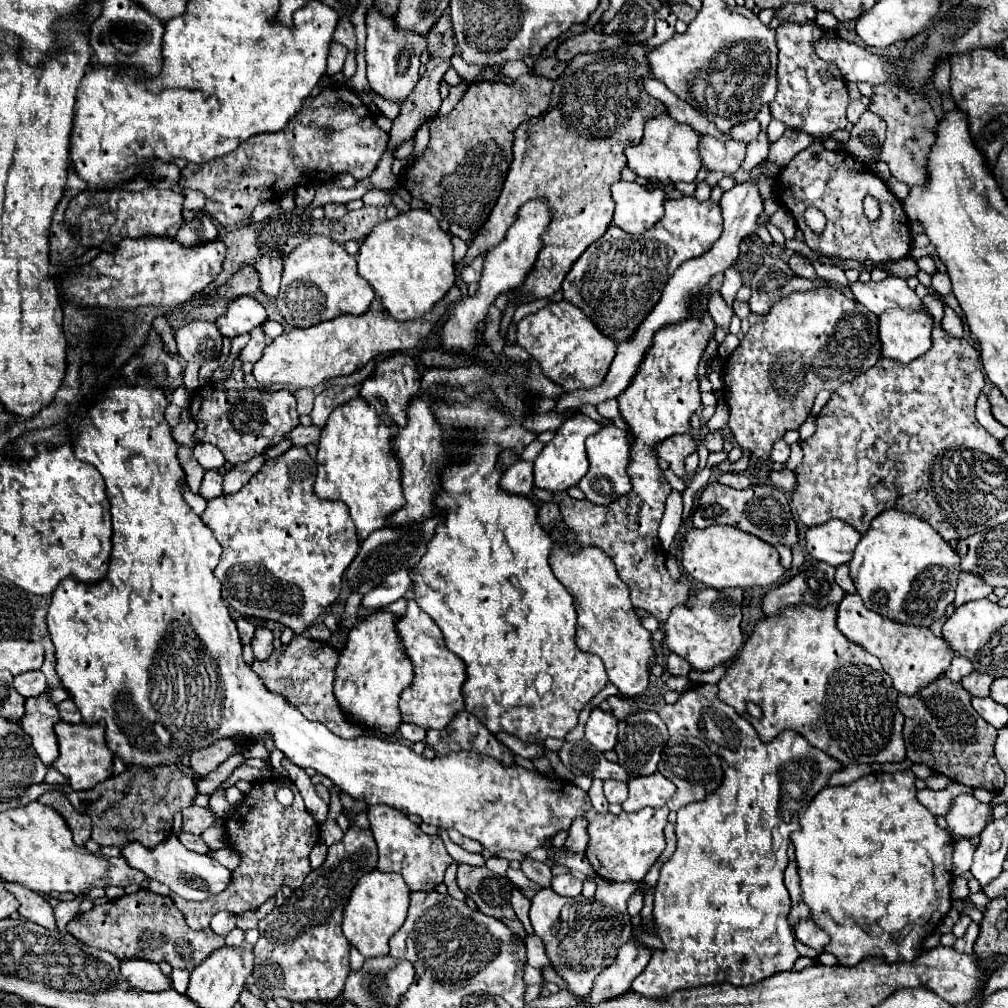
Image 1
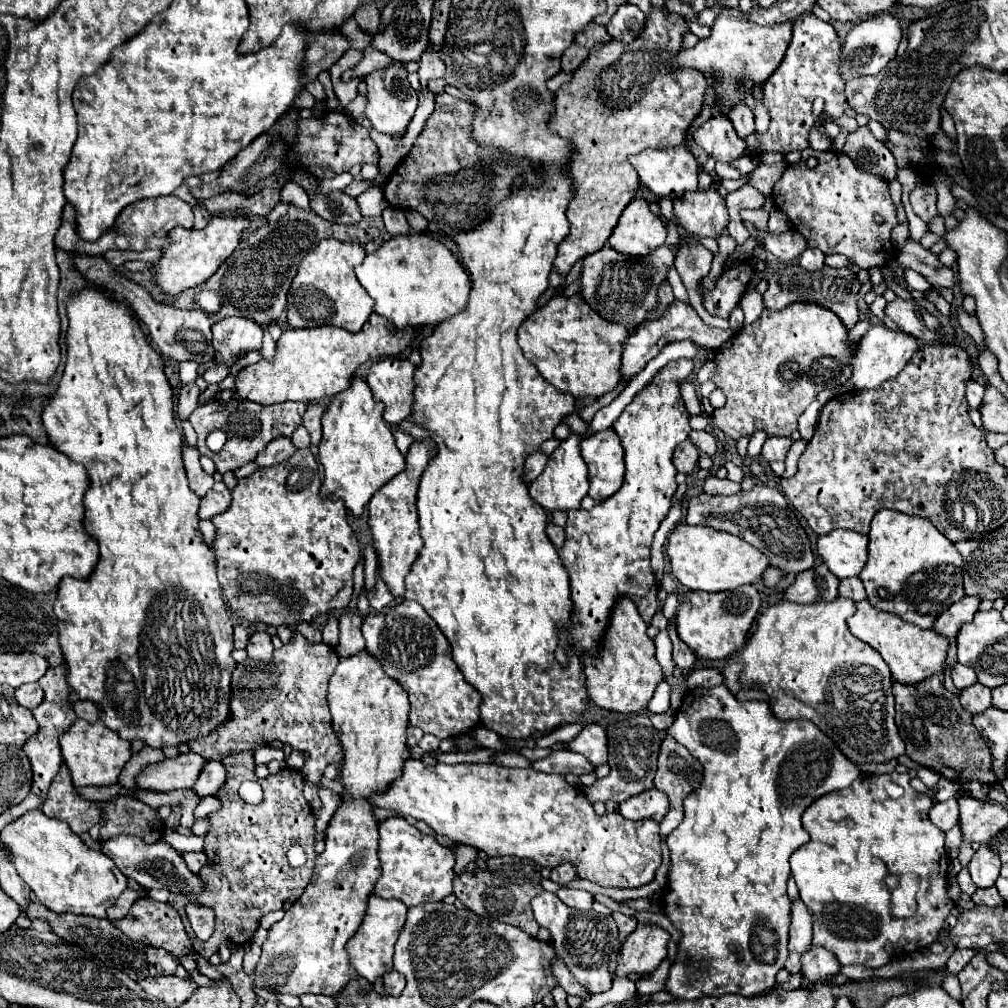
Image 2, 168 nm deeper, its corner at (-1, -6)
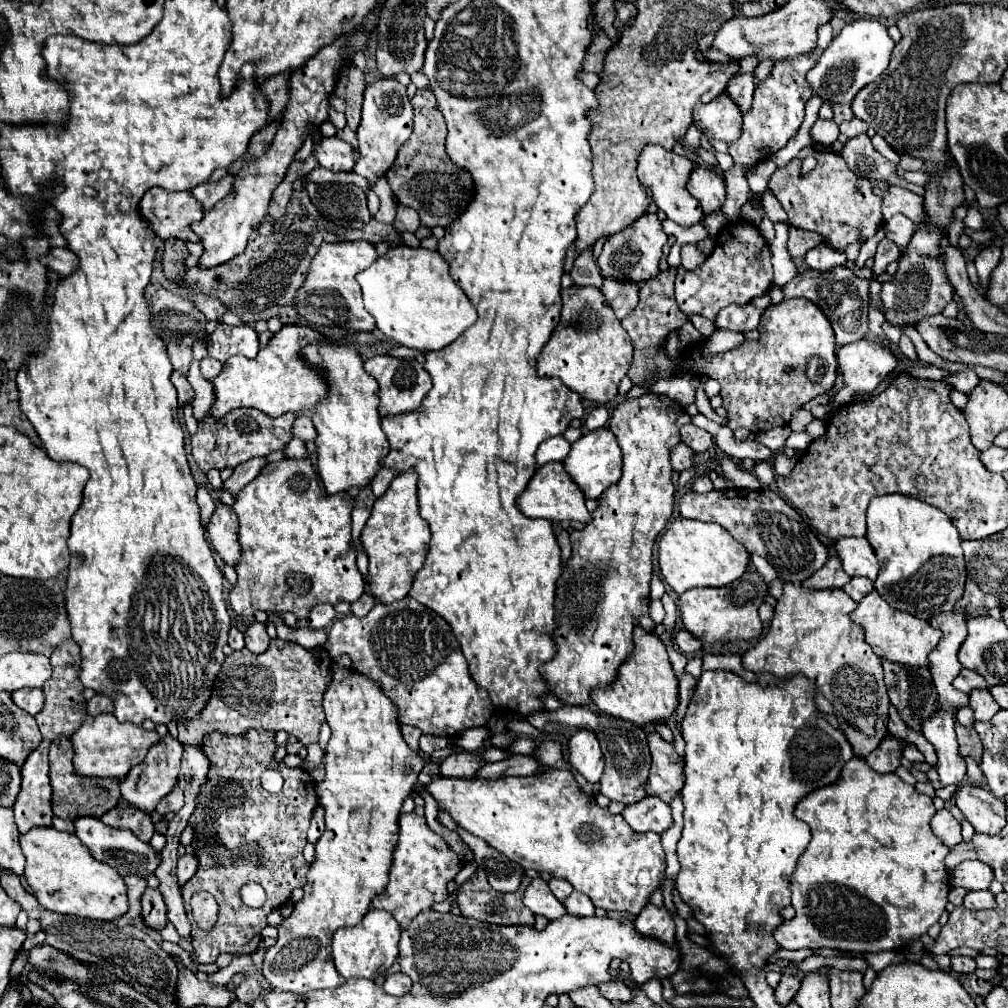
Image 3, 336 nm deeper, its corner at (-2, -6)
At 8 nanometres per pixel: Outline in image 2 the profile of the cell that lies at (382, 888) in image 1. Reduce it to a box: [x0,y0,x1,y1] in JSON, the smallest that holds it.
[345,894,407,982]

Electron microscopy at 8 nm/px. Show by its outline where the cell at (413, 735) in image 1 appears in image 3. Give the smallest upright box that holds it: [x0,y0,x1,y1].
[402,724,420,752]

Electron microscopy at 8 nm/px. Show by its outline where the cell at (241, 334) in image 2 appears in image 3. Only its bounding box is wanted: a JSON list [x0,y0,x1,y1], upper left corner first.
[206,324,260,362]

